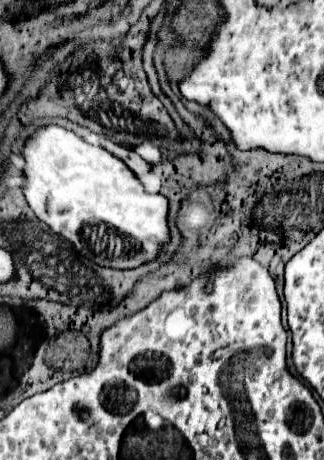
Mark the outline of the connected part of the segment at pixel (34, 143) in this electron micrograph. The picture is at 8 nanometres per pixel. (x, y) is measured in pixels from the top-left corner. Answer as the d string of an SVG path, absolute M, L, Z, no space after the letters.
M45 124L27 138L21 156L25 160L23 194L27 204L41 222L45 222L61 238L69 240L77 248L77 252L81 252L87 260L99 266L119 268L119 270L137 268L145 262L155 260L161 244L169 240L169 230L165 220L167 198L161 194L145 192L143 184L125 166L125 162L109 154L105 148L91 146L83 138L61 126Z

